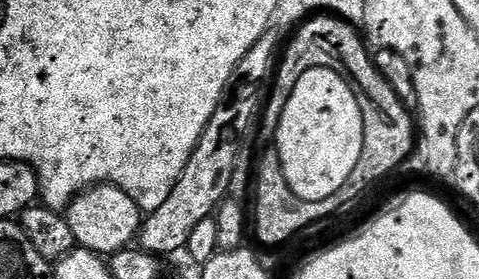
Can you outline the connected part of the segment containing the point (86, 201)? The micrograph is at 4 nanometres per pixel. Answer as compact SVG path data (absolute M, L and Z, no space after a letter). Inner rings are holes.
M99 184L86 188L73 199L67 209L67 219L80 247L96 252L102 258L122 252L140 237L143 213L130 193L119 190L113 184Z

